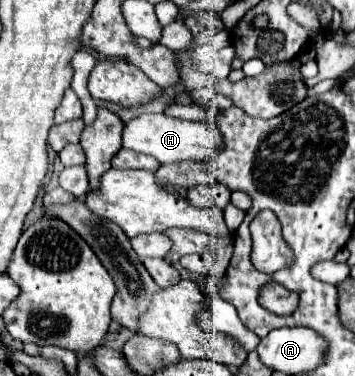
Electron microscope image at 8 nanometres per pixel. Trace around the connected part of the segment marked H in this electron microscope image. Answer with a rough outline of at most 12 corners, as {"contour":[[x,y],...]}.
{"contour":[[141,114],[123,148],[159,162],[207,160],[223,148],[207,122]]}

